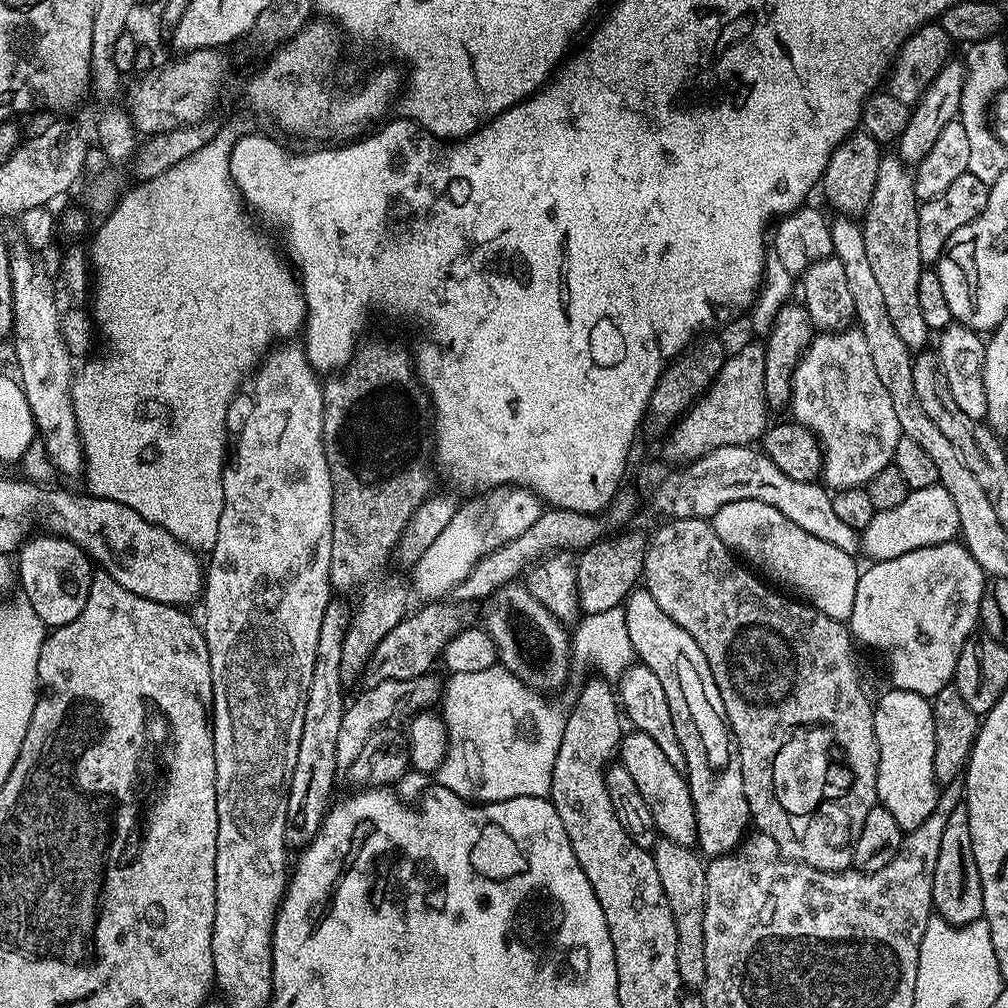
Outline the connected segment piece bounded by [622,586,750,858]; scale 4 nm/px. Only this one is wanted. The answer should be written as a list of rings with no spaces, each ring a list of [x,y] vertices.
[[[647,587],[633,588],[622,607],[626,614],[626,634],[630,634],[635,659],[654,670],[658,682],[662,682],[662,690],[666,690],[674,734],[678,734],[684,755],[683,771],[694,802],[696,844],[705,857],[724,856],[745,839],[750,817],[742,786],[738,746],[732,737],[732,727],[728,725],[714,674],[710,674],[706,654],[702,654],[698,642],[694,642],[694,638],[658,606],[658,602],[654,602]]]

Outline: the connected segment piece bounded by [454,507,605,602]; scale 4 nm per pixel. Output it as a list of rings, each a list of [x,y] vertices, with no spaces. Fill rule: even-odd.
[[[549,507],[538,518],[538,522],[534,522],[530,530],[525,530],[521,536],[514,538],[514,542],[506,542],[504,546],[498,546],[498,550],[483,556],[474,566],[474,570],[470,570],[468,577],[456,587],[455,599],[460,602],[473,602],[472,600],[482,596],[488,598],[505,584],[513,583],[517,578],[523,577],[541,558],[547,558],[553,552],[583,550],[590,547],[605,535],[600,519],[599,515],[591,512]]]

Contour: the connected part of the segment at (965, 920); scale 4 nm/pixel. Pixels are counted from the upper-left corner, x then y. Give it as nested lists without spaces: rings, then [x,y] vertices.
[[[967,807],[956,808],[946,822],[946,831],[942,834],[938,850],[938,866],[934,866],[932,875],[932,906],[935,915],[951,924],[973,924],[983,917],[982,878],[978,874],[978,862],[974,862]]]

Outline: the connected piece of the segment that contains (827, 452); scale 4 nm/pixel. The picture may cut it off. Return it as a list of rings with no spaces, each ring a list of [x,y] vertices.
[[[849,326],[838,332],[825,332],[817,335],[815,339],[813,339],[812,344],[806,350],[806,354],[798,362],[798,366],[794,370],[792,398],[790,401],[790,409],[791,408],[791,419],[804,428],[812,429],[813,434],[815,434],[817,440],[820,442],[822,449],[822,480],[829,489],[839,490],[842,488],[865,487],[872,481],[874,474],[878,474],[878,470],[887,468],[892,464],[894,450],[898,446],[902,433],[898,426],[898,418],[894,415],[894,402],[890,402],[890,390],[886,390],[882,378],[878,378],[878,370],[874,370],[874,358],[870,358],[870,346],[866,346],[866,338],[863,333],[860,332],[859,327]]]

